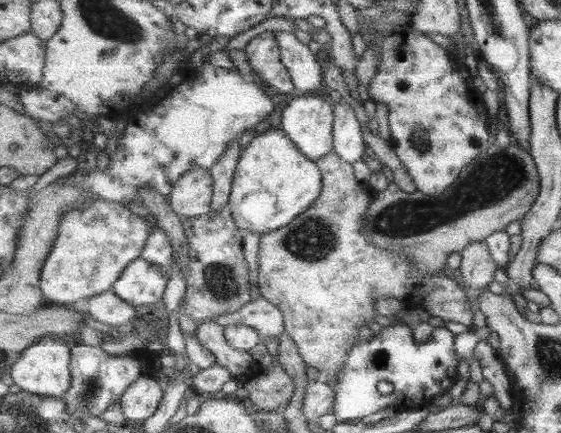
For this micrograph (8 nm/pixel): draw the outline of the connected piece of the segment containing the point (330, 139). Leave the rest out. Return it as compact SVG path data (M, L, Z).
M299 96L286 106L282 120L278 121L288 138L312 161L318 161L335 150L335 109L322 96Z

